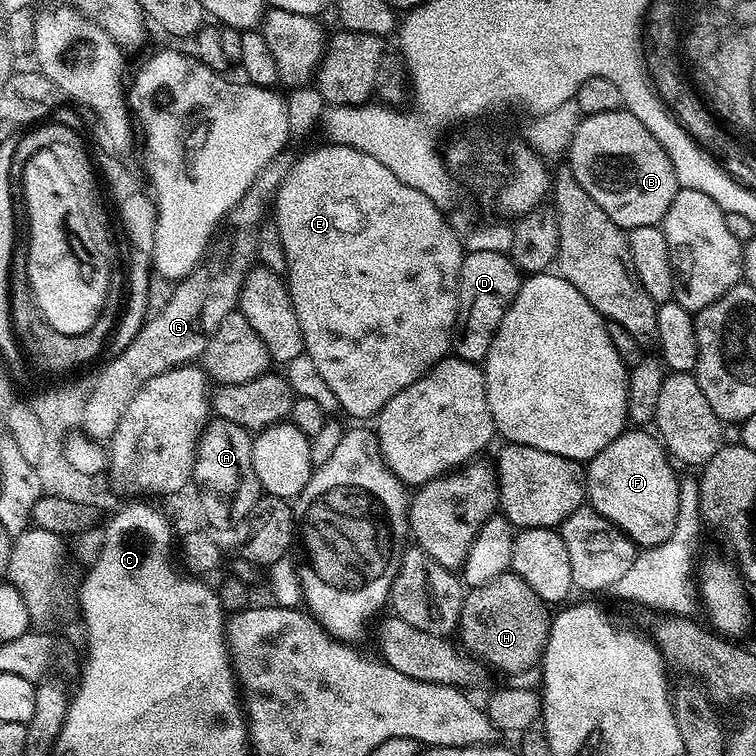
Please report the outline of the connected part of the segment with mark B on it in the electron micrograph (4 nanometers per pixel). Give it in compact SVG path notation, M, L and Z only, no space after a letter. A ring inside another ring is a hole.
M621 110L584 116L573 134L571 154L574 178L614 222L631 230L663 221L678 190L674 166L658 146L658 138L634 114Z

